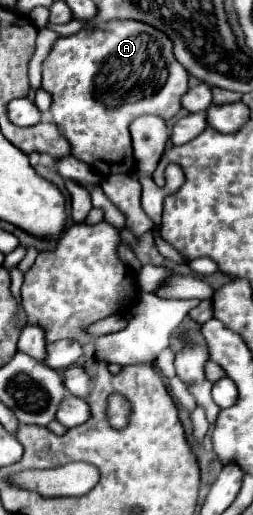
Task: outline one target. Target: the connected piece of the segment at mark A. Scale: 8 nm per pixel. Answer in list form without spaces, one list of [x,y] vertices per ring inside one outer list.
[[[114,19],[114,21],[92,21],[90,25],[84,25],[78,33],[70,35],[70,37],[58,37],[58,41],[54,43],[52,51],[48,53],[44,65],[42,65],[42,87],[52,95],[52,105],[50,105],[50,113],[52,113],[52,121],[58,125],[58,131],[66,137],[66,141],[70,143],[70,149],[72,149],[72,155],[90,165],[91,168],[96,169],[102,177],[107,177],[114,174],[126,174],[132,173],[136,169],[136,163],[134,161],[134,151],[132,151],[132,137],[130,137],[130,123],[140,117],[140,115],[156,115],[156,117],[162,117],[164,121],[172,119],[178,111],[180,111],[180,97],[186,93],[188,89],[188,71],[176,61],[174,57],[174,51],[172,51],[172,39],[148,25],[148,23],[142,23],[142,21],[134,21],[134,19]]]

